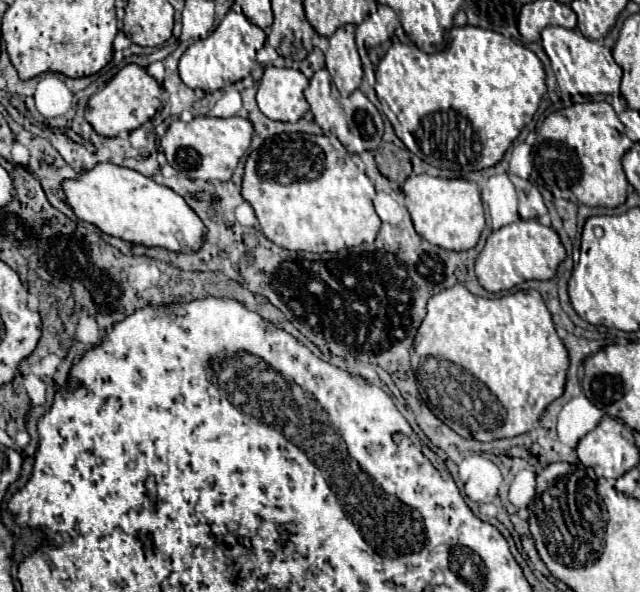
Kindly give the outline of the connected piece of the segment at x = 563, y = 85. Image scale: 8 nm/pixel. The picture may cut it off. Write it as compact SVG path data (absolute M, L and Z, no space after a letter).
M548 26L542 30L542 48L552 62L558 88L562 95L568 97L572 103L586 103L594 94L618 94L620 92L622 70L614 62L610 50L606 50L600 42L588 40L576 30Z

